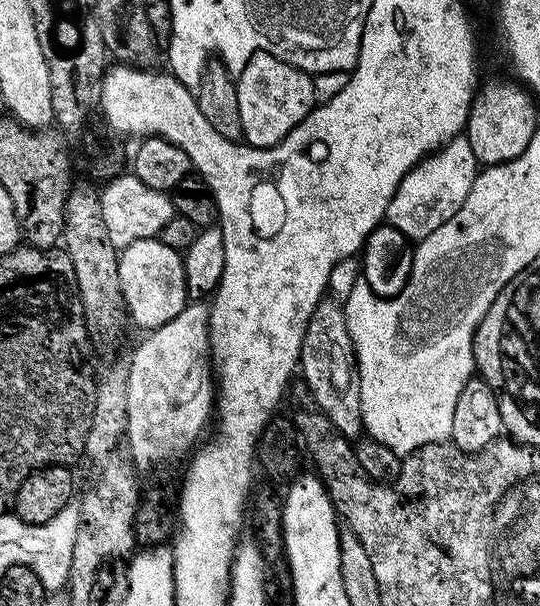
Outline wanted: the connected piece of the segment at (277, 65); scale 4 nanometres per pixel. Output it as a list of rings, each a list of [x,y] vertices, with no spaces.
[[[257,51],[236,77],[236,101],[240,105],[242,139],[251,147],[271,147],[284,141],[284,137],[314,110],[314,80],[270,52]]]

